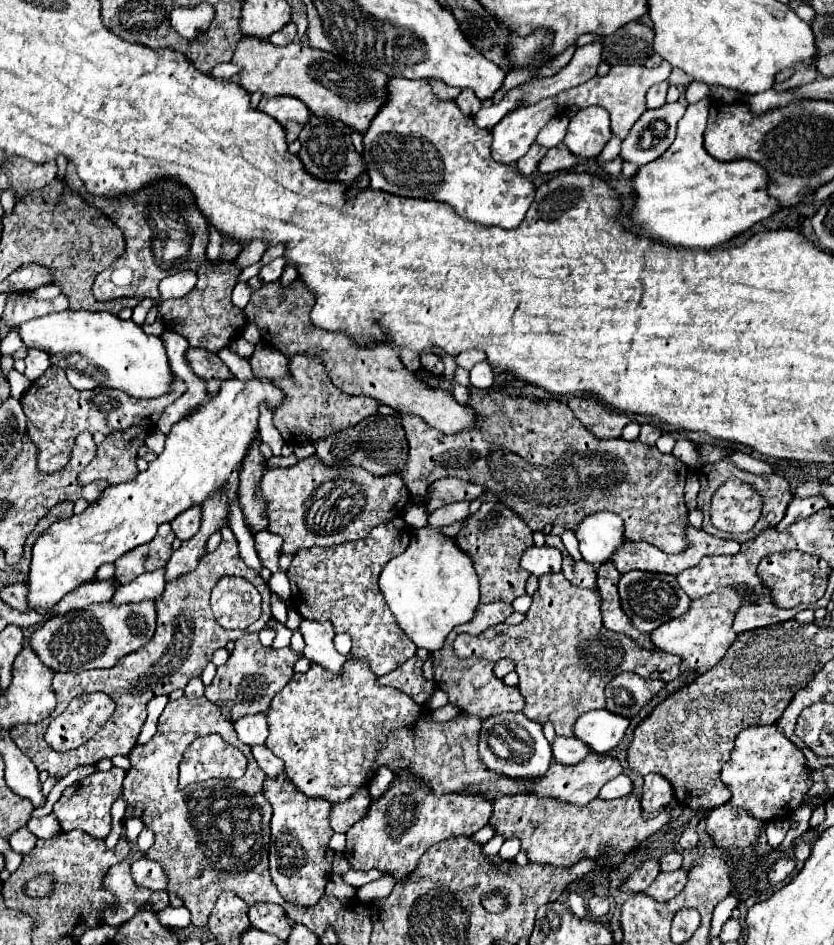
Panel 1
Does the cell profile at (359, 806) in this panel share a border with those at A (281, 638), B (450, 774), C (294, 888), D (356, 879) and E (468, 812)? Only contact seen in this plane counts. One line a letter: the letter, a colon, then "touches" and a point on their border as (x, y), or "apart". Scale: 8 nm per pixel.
A: apart
B: touches (351, 796)
C: touches (330, 821)
D: apart
E: touches (360, 819)

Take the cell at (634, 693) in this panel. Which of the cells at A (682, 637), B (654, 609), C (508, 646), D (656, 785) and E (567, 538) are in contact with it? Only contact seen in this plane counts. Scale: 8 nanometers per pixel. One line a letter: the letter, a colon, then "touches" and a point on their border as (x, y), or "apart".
A: apart
B: apart
C: touches (633, 673)
D: apart
E: apart

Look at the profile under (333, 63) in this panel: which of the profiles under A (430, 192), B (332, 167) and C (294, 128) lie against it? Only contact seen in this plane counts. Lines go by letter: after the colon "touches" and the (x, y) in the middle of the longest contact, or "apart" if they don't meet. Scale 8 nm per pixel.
A: touches (382, 107)
B: touches (333, 119)
C: touches (293, 97)

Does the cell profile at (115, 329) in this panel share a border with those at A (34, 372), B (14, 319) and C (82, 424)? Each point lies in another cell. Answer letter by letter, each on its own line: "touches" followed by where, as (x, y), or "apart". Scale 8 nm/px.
A: touches (44, 352)
B: touches (41, 316)
C: touches (127, 392)

